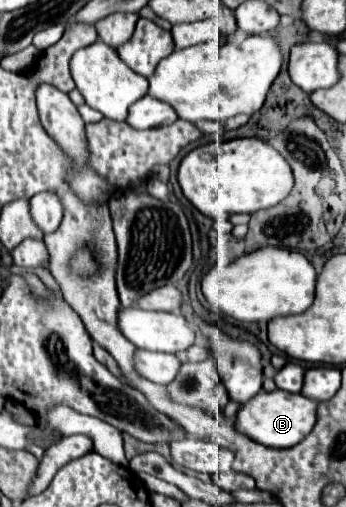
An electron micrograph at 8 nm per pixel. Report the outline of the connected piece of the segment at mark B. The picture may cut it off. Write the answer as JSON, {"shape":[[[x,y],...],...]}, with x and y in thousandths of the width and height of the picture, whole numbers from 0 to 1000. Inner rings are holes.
{"shape":[[[754,769],[743,781],[731,781],[714,797],[691,805],[679,824],[679,848],[749,876],[766,876],[783,884],[829,884],[870,872],[905,848],[905,836],[916,824],[910,805],[916,805],[916,793],[870,777],[841,777],[824,769],[789,769],[789,773]]]}

